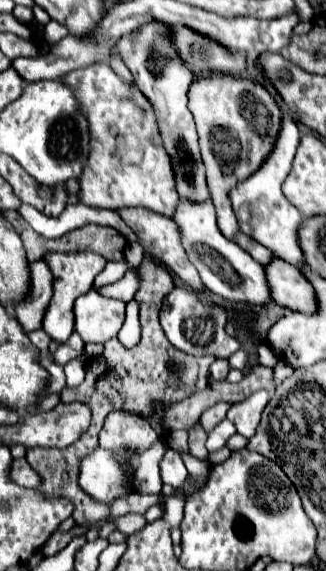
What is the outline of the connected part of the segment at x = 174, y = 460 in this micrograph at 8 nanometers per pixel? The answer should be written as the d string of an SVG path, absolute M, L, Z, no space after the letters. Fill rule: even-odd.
M167 449L163 461L161 461L161 477L165 483L179 487L185 481L185 465L181 461L181 457L177 455L177 451Z

